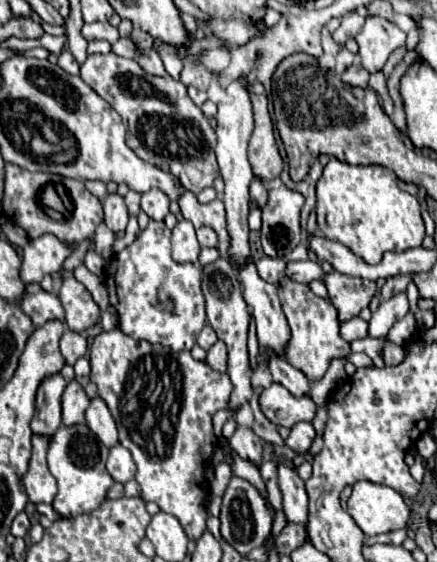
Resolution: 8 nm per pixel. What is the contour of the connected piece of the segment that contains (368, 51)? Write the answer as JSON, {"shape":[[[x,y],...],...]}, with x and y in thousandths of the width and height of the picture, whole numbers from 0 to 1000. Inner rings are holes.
{"shape":[[[842,28],[824,60],[815,64],[824,82],[824,103],[842,128],[874,125],[888,100],[920,78],[929,78],[929,60],[897,39],[870,28]]]}

